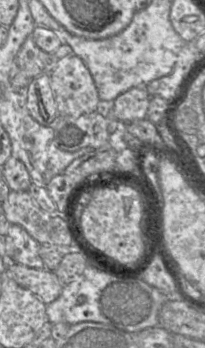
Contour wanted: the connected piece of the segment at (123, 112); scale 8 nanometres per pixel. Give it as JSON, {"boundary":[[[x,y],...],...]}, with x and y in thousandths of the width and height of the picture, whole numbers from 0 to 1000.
{"boundary":[[[649,250],[546,290],[551,333],[600,351],[712,342],[727,293],[707,253]]]}

